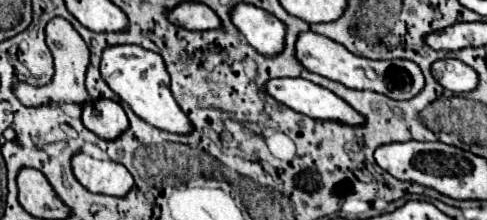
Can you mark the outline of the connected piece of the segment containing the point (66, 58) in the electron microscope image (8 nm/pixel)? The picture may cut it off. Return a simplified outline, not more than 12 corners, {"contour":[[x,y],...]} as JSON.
{"contour":[[66,19],[46,23],[54,79],[16,85],[16,97],[40,103],[86,103],[90,51]]}

